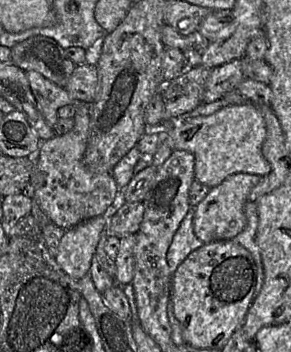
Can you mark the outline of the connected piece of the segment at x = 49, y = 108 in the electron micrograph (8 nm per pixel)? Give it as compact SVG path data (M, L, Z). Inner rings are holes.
M26 71L31 91L46 123L54 128L59 120L58 110L76 102L65 88L60 87L35 71Z

